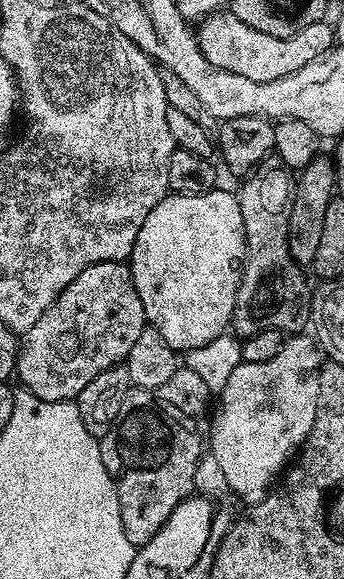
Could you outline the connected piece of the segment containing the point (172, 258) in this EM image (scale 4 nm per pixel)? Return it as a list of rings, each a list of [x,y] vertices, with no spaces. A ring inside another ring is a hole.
[[[221,186],[215,187],[209,192],[201,192],[195,196],[166,195],[159,204],[144,218],[144,226],[140,226],[140,234],[136,234],[136,242],[132,246],[132,254],[129,258],[132,282],[136,286],[136,294],[140,294],[140,302],[144,302],[144,314],[149,327],[158,331],[160,338],[172,346],[172,350],[179,354],[185,354],[196,350],[196,346],[206,346],[212,342],[212,338],[223,335],[230,328],[232,310],[236,302],[238,286],[242,283],[242,270],[246,260],[246,231],[244,230],[244,217],[240,214],[240,202],[233,191],[225,192]]]

